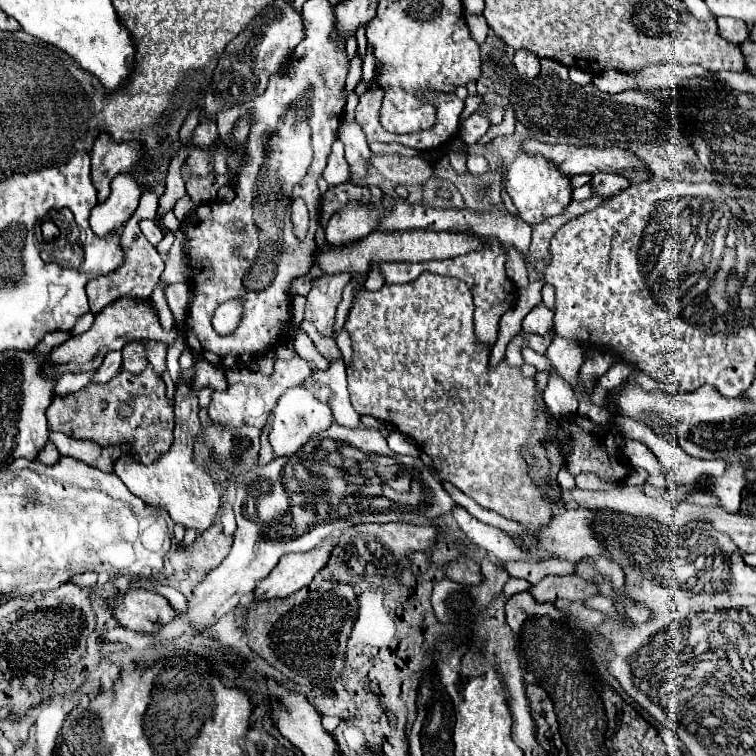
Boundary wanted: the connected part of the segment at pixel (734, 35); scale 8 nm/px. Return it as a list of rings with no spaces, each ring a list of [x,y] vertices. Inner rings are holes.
[[[718,17],[718,27],[720,27],[720,33],[730,41],[744,43],[750,35],[748,25],[744,21],[738,21],[738,19],[732,19],[732,17]]]

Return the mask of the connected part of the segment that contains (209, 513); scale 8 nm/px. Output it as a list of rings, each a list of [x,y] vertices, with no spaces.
[[[196,365],[190,369],[180,371],[180,381],[174,391],[174,413],[176,413],[176,429],[174,429],[174,443],[172,447],[162,453],[158,459],[154,459],[150,465],[140,463],[134,457],[120,457],[114,461],[114,473],[126,483],[126,487],[142,497],[144,501],[150,501],[150,505],[166,505],[170,517],[174,523],[182,523],[184,527],[194,527],[196,533],[202,533],[202,529],[208,529],[216,521],[218,505],[220,505],[220,491],[214,483],[214,477],[206,467],[198,465],[194,461],[194,443],[200,433],[200,421],[198,421],[198,395],[192,387]]]

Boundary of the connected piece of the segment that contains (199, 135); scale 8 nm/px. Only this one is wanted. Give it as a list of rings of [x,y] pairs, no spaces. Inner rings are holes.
[[[202,117],[200,123],[196,125],[192,139],[190,139],[190,149],[200,147],[206,149],[206,145],[214,145],[218,141],[218,131],[216,131],[216,121],[210,117]]]

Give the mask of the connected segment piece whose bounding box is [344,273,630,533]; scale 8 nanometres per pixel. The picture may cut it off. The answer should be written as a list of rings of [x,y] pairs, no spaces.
[[[422,273],[410,283],[384,285],[378,291],[360,289],[344,325],[352,339],[352,361],[346,365],[350,401],[358,413],[392,421],[400,433],[414,439],[416,445],[432,457],[442,481],[450,481],[484,509],[518,521],[536,533],[550,523],[554,513],[546,497],[546,483],[538,485],[528,473],[530,467],[522,457],[524,449],[544,445],[544,441],[554,435],[560,443],[572,445],[566,457],[566,471],[570,475],[594,473],[606,483],[624,481],[630,473],[630,465],[616,443],[620,433],[614,423],[598,425],[578,413],[572,419],[556,419],[546,409],[542,391],[536,387],[536,377],[522,377],[520,367],[510,367],[506,359],[502,359],[496,369],[490,367],[490,347],[476,339],[472,315],[472,293],[468,285],[456,277]]]

